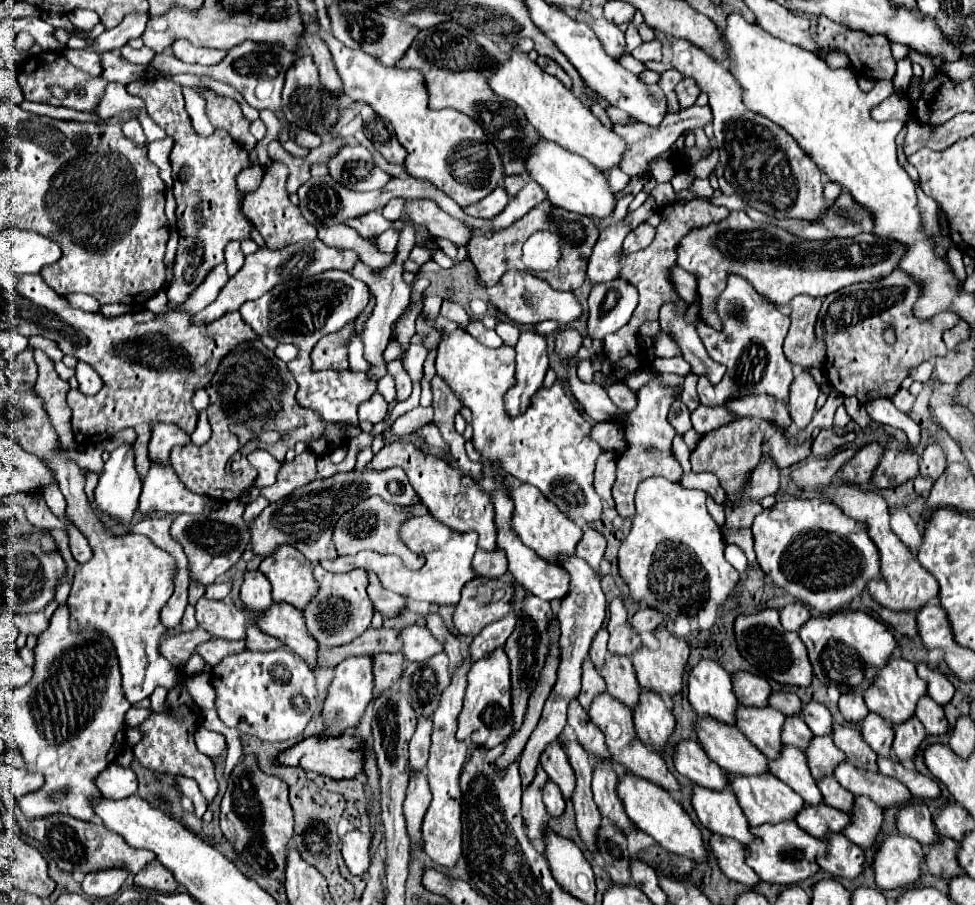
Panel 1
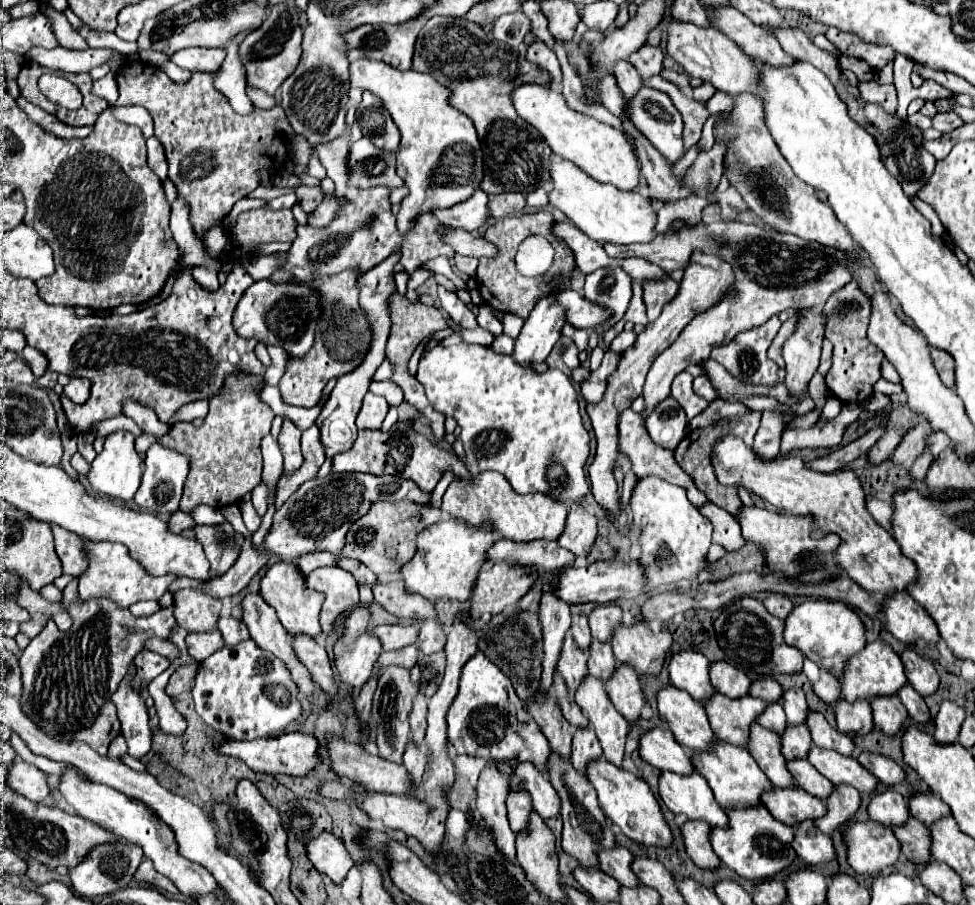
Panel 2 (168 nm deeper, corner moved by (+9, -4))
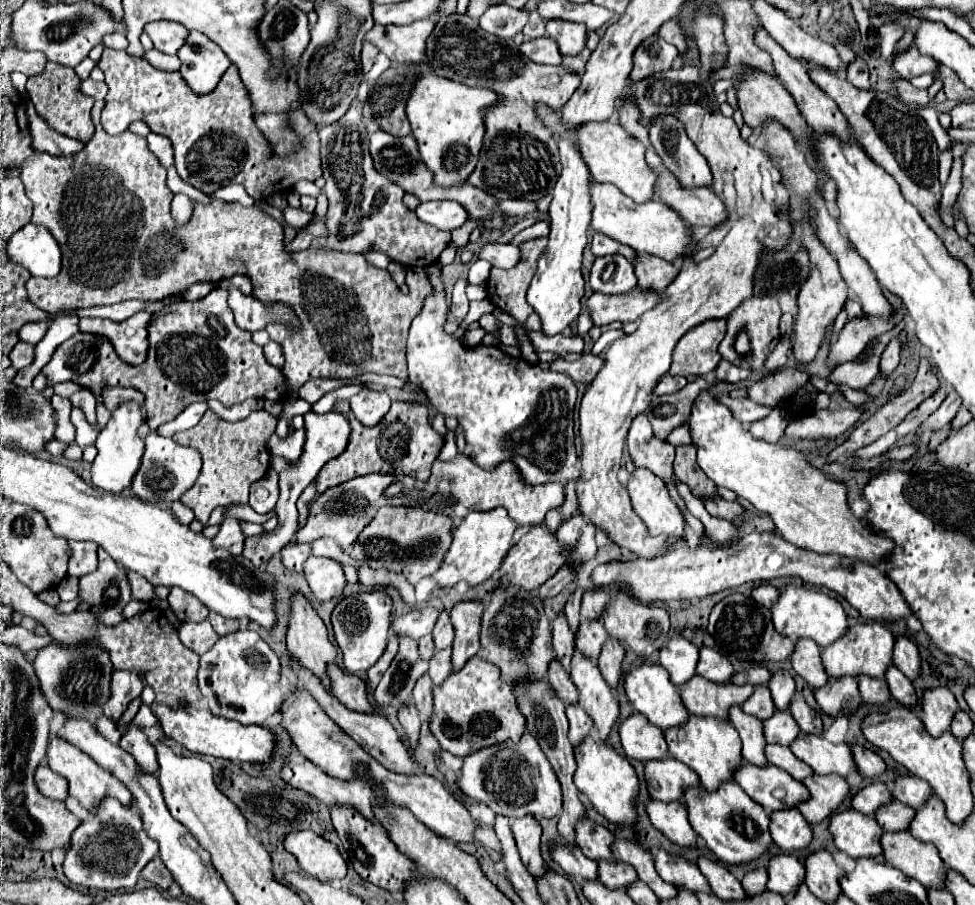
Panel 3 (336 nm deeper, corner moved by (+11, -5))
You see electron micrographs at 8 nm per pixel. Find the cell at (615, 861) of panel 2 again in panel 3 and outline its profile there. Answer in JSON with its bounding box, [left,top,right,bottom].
[576,819,614,861]

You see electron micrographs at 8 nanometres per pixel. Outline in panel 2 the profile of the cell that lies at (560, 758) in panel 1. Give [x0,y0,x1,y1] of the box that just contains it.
[446,654,550,768]

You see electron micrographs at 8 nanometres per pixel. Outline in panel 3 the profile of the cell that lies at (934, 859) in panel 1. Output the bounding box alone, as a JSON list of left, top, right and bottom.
[876,803,916,831]

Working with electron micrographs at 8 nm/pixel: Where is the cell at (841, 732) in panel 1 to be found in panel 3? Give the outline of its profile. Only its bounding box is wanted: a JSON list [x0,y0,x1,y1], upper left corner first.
[790,693,822,735]

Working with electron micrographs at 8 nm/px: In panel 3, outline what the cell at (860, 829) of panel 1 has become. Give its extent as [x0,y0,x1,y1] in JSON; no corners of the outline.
[796,775,850,825]

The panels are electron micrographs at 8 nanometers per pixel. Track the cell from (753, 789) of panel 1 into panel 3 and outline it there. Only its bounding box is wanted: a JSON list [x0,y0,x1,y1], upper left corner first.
[664,717,746,791]

